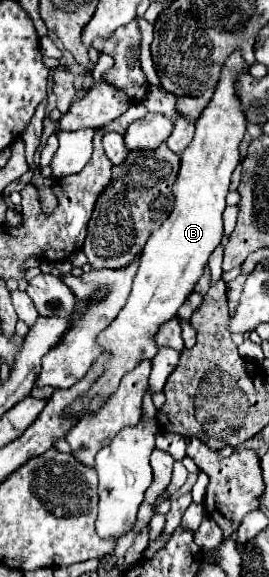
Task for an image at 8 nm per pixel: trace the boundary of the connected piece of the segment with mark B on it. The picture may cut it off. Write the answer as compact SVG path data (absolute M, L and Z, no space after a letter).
M236 48L228 56L220 72L220 80L210 104L196 120L194 140L182 152L182 166L172 188L174 208L168 220L158 230L154 230L150 240L146 242L128 302L120 310L118 318L98 336L98 342L112 352L106 374L98 378L98 382L94 384L94 388L88 390L88 396L84 400L74 402L72 408L66 410L68 414L82 418L90 412L96 412L104 404L104 400L118 388L118 382L126 372L130 372L140 360L156 356L158 348L154 336L158 328L176 316L180 304L188 298L198 278L202 276L210 254L220 244L224 236L222 212L226 210L228 186L232 172L240 164L240 142L246 134L248 124L242 100L238 100L236 84L238 76L248 72L250 64L246 64L240 48Z

